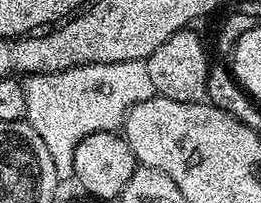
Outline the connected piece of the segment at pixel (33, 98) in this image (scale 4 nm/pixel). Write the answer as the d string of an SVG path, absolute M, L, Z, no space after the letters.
M144 61L88 62L85 66L72 66L70 70L54 74L28 75L23 85L27 96L25 118L31 128L39 132L43 144L47 144L61 176L72 175L75 148L83 136L104 130L116 131L132 106L155 94Z

